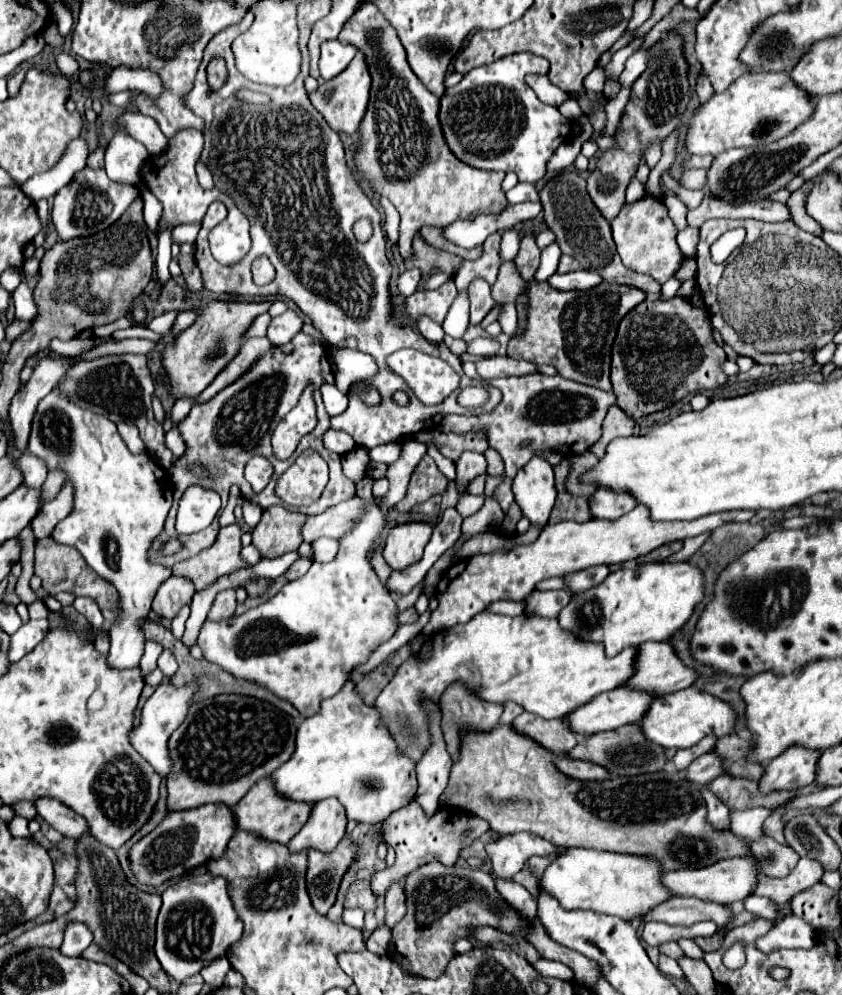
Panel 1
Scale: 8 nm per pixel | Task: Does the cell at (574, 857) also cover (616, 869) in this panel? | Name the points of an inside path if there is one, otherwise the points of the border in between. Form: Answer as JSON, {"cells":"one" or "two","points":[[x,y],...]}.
{"cells":"one","points":[[581,857]]}

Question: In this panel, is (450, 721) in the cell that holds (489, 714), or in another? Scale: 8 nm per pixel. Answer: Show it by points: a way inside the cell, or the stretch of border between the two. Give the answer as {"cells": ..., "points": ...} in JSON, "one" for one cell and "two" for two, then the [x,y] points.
{"cells":"one","points":[[472,721]]}

